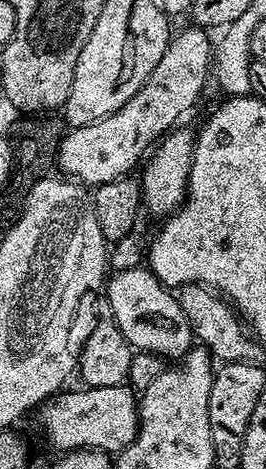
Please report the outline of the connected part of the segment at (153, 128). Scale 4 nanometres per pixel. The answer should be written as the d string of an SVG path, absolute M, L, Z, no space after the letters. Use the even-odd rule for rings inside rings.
M189 24L186 30L181 30L178 34L176 31L169 39L169 47L165 49L163 60L155 64L155 72L147 76L143 88L139 88L139 92L135 92L135 96L131 96L131 100L127 100L123 108L119 108L114 114L107 115L106 118L100 118L97 122L70 129L62 137L61 146L57 150L55 162L58 167L61 165L60 173L72 176L89 188L96 188L117 178L126 177L132 171L129 169L137 161L138 165L146 157L150 147L174 129L180 123L177 121L200 100L201 93L205 90L205 81L208 83L211 78L211 59L215 49L211 38L209 42L205 34L208 33L196 24Z

